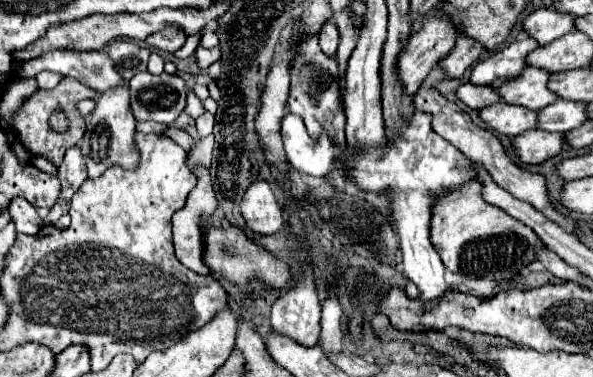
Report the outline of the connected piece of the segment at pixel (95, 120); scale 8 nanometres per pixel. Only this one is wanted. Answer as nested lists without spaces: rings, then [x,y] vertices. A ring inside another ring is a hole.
[[[120,85],[112,91],[104,91],[96,101],[96,111],[88,119],[86,135],[80,141],[84,161],[88,165],[88,177],[100,177],[110,165],[120,165],[124,169],[134,169],[138,163],[138,151],[134,147],[136,119],[130,111],[128,87]]]

